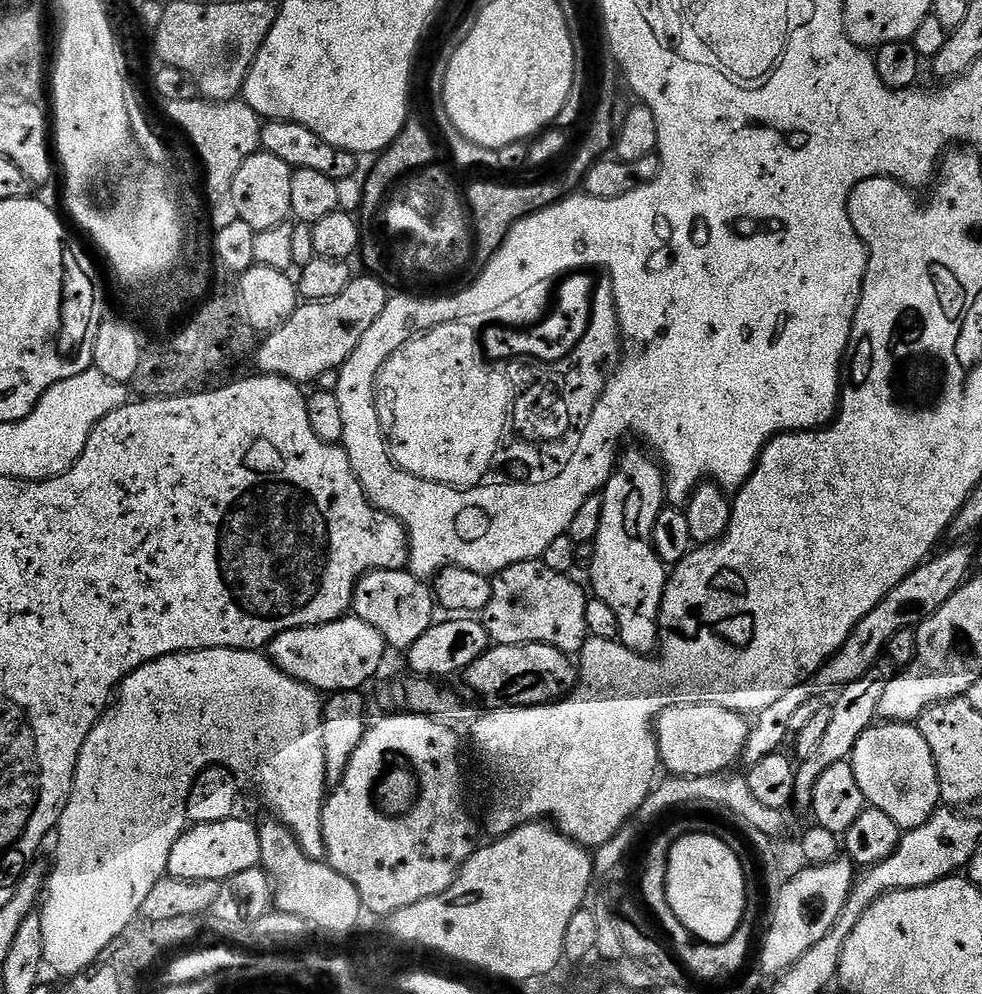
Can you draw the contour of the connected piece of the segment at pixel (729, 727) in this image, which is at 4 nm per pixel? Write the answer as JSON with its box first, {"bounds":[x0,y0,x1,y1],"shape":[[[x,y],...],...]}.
{"bounds":[656,704,750,776],"shape":[[[676,704],[667,708],[656,721],[656,741],[660,747],[660,762],[673,776],[715,776],[729,771],[735,760],[744,754],[748,741],[750,720],[745,713],[736,711],[735,707],[722,704]]]}

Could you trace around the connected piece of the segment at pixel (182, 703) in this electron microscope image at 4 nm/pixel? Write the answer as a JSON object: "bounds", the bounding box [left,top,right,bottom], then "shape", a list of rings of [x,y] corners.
{"bounds":[39,648,330,978],"shape":[[[200,648],[196,652],[175,652],[169,656],[151,660],[149,664],[144,664],[138,670],[131,672],[124,683],[120,685],[118,695],[111,701],[107,713],[101,716],[100,721],[94,726],[94,730],[90,730],[90,734],[82,746],[72,783],[72,793],[54,833],[56,861],[53,862],[52,868],[50,864],[50,871],[46,876],[46,895],[42,900],[42,913],[39,915],[45,965],[49,969],[52,967],[60,976],[73,978],[93,967],[100,960],[99,956],[104,951],[107,953],[137,923],[142,910],[142,902],[146,902],[150,890],[154,890],[156,883],[164,879],[167,873],[170,850],[174,850],[174,842],[178,842],[178,838],[189,827],[188,799],[190,798],[190,790],[194,786],[198,774],[202,774],[202,770],[207,768],[217,766],[229,768],[241,781],[247,782],[249,780],[260,791],[261,802],[272,811],[269,813],[296,835],[296,840],[302,846],[304,853],[311,860],[324,860],[328,851],[322,834],[322,818],[320,816],[324,813],[326,789],[329,787],[328,771],[330,771],[330,765],[326,758],[326,746],[322,744],[324,706],[325,701],[317,689],[287,676],[260,650]]]}

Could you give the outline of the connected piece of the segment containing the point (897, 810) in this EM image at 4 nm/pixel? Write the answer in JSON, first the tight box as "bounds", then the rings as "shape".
{"bounds":[850,722,941,830],"shape":[[[877,722],[868,728],[854,746],[850,757],[854,778],[862,786],[865,801],[894,818],[902,830],[928,822],[941,807],[940,783],[934,754],[926,746],[919,727],[912,722]]]}

